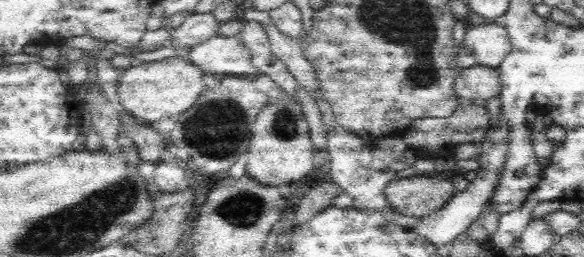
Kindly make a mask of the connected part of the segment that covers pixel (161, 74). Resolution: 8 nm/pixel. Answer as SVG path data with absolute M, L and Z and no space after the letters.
M177 56L152 63L131 61L131 66L128 69L118 69L118 75L118 96L120 97L120 101L116 104L117 107L126 110L143 123L154 123L155 121L164 119L164 117L174 117L174 115L186 113L207 89L204 82L204 73L192 62L187 59L178 58Z

